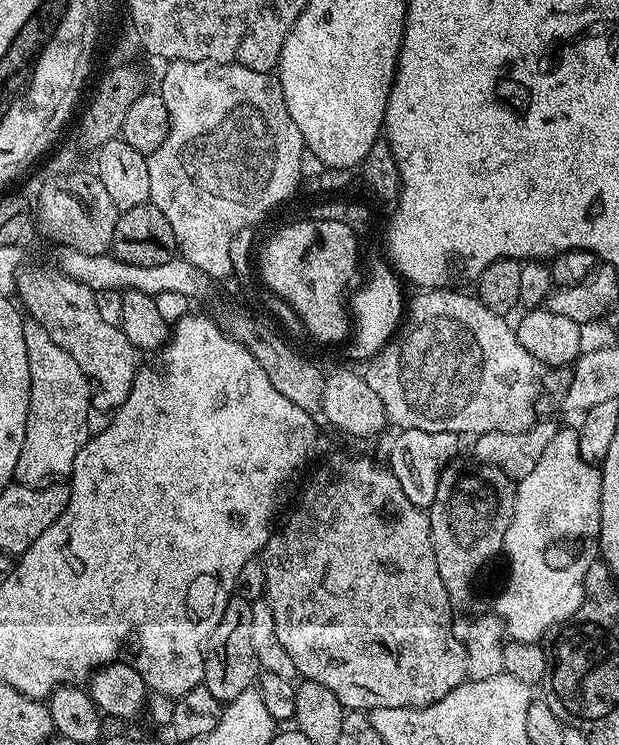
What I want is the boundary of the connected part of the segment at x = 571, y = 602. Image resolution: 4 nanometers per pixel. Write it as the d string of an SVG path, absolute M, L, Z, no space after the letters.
M561 427L554 442L546 446L546 451L530 474L516 485L514 502L514 522L504 535L503 551L508 552L508 585L496 600L494 611L504 619L505 633L512 640L535 644L543 641L543 636L557 626L571 620L578 606L584 601L586 570L598 558L600 551L600 511L602 510L601 469L593 461L580 457L580 438L575 427Z

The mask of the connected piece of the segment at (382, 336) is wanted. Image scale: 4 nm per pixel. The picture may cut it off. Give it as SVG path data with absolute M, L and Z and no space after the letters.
M368 253L363 257L362 268L366 270L366 284L350 298L352 315L352 341L347 343L349 356L366 362L376 356L394 337L403 321L406 298L402 296L403 283L389 261L380 253Z

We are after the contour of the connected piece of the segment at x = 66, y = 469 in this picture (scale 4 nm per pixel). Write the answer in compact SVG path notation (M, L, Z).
M37 320L24 322L26 358L30 358L30 410L26 418L26 442L14 466L14 480L18 484L39 486L53 478L64 478L71 473L78 450L90 438L88 409L92 407L93 389L88 375L50 338Z

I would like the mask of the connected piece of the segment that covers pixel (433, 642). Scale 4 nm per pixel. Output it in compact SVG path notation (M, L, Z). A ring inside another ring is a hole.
M336 456L328 460L312 476L312 481L300 496L300 505L288 516L284 525L277 527L266 542L262 553L266 570L266 590L263 599L274 614L274 630L278 630L278 642L286 646L286 654L294 661L297 673L303 679L322 682L342 702L345 710L371 710L373 708L425 708L438 698L446 698L450 690L468 679L466 650L463 639L452 629L454 609L448 601L446 586L438 574L438 562L434 562L434 546L430 542L430 522L425 509L414 506L398 486L398 478L387 467L375 464L368 456Z

